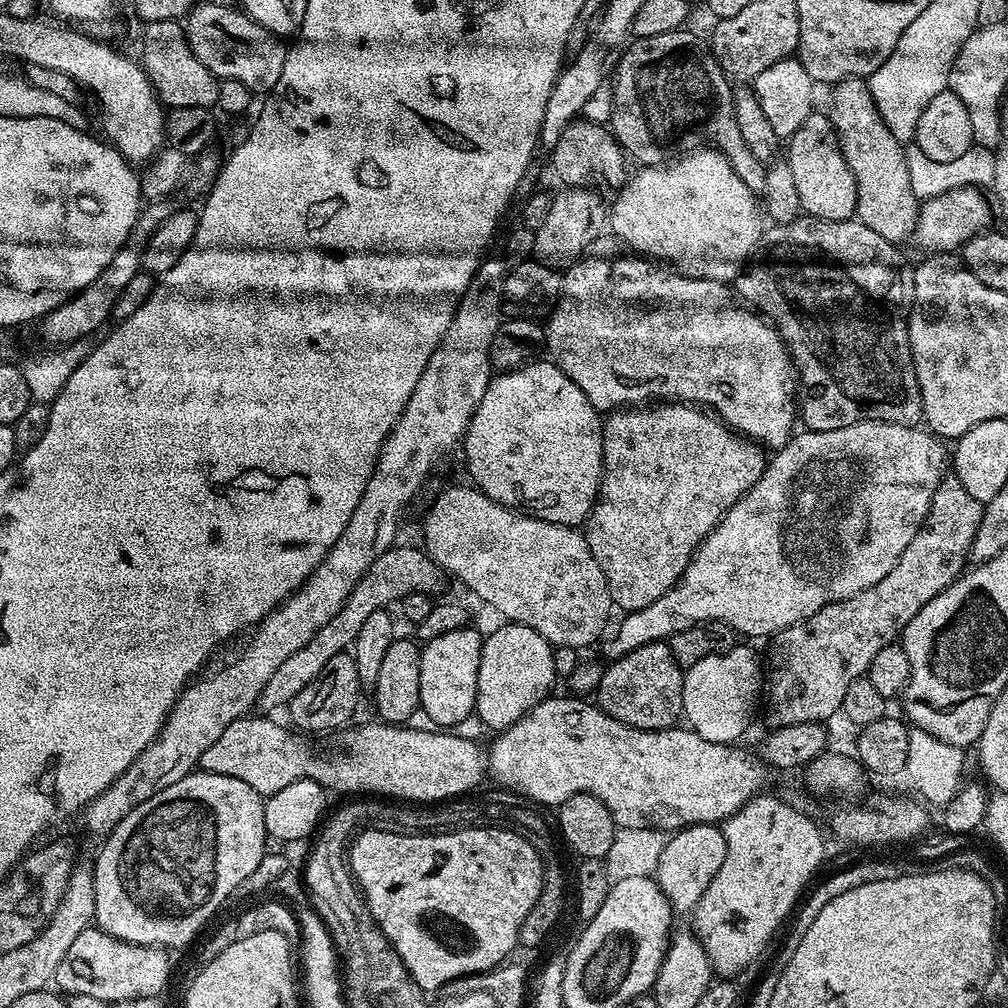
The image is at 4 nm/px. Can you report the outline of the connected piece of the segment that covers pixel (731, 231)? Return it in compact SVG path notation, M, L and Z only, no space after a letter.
M701 146L694 152L681 155L679 158L673 159L671 162L654 164L651 166L641 167L640 172L636 172L627 177L626 183L615 193L616 201L610 204L610 232L615 236L625 248L639 254L644 258L651 258L657 262L663 262L676 271L681 272L684 276L694 276L696 278L706 278L707 280L723 280L725 282L735 281L736 277L744 271L749 263L751 252L757 251L758 245L762 239L762 227L760 228L760 216L762 220L762 208L758 203L757 193L750 190L750 186L746 186L746 182L742 182L742 178L738 178L738 174L734 174L734 166L730 166L730 162L723 154L715 149L707 146Z

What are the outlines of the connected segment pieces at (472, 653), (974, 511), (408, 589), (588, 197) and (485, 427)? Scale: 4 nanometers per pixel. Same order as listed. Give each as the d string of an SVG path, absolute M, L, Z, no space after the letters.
M469 626L450 630L450 634L438 634L438 638L427 641L420 649L419 711L425 712L437 729L455 729L455 724L462 723L476 711L478 666L482 658L484 636L476 633L474 628Z
M954 474L945 475L934 490L928 519L914 534L910 546L902 550L898 566L882 582L874 582L874 586L842 602L822 606L818 614L810 614L810 618L771 637L768 662L766 658L766 698L768 694L772 728L828 722L841 711L850 684L867 673L878 650L897 643L910 618L965 571L964 559L969 559L983 513L981 501L970 498Z
M400 547L387 548L370 566L370 570L362 574L350 598L346 598L342 610L338 610L338 614L334 614L334 618L330 618L330 622L326 622L326 626L322 626L322 630L318 630L318 634L314 634L314 638L310 638L310 642L306 642L306 646L298 650L298 654L290 654L290 658L286 658L286 662L282 662L278 670L274 670L270 682L262 686L262 694L258 701L261 713L272 714L275 708L283 709L291 704L300 691L306 690L306 686L310 686L310 682L314 682L314 678L322 674L330 658L347 652L353 647L358 630L362 630L362 622L366 622L370 614L387 609L392 606L388 604L394 603L395 600L396 603L402 602L407 596L429 594L428 592L439 590L440 583L446 580L446 576L442 569L429 558L428 553L419 547L416 547L417 549Z
M592 186L582 188L565 187L564 192L552 196L550 210L542 218L542 226L536 228L534 256L541 264L548 264L557 270L567 269L585 255L588 247L598 239L606 228L606 200L599 196Z
M547 359L536 360L524 365L523 368L515 368L513 372L502 372L493 375L491 382L486 386L486 394L482 394L482 402L477 406L476 413L468 427L462 441L462 453L464 460L468 463L468 472L472 475L471 483L480 491L485 492L490 499L505 504L508 508L515 508L521 513L534 516L538 520L545 520L551 524L566 524L569 526L580 526L587 521L596 504L596 496L600 493L600 479L604 477L604 430L601 427L602 416L597 412L596 407L566 378L566 374L556 364Z

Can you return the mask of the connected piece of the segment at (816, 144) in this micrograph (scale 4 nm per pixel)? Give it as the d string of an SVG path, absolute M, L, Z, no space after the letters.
M814 110L786 140L786 159L794 173L800 207L809 216L823 220L851 220L856 215L856 183L840 149L831 115Z

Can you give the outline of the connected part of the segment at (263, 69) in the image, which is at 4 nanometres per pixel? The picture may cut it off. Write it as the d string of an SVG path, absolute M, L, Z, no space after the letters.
M197 3L183 17L184 33L194 58L202 62L220 80L242 82L253 94L267 94L282 78L289 45L258 22L254 22L239 7L228 4Z

